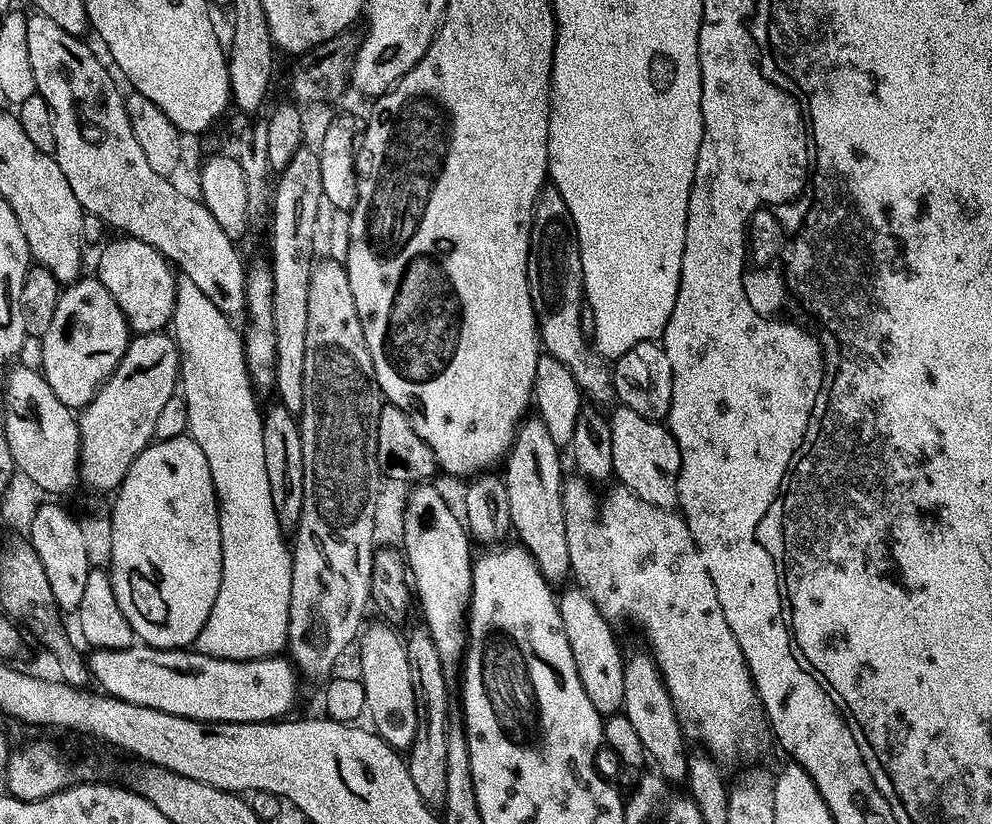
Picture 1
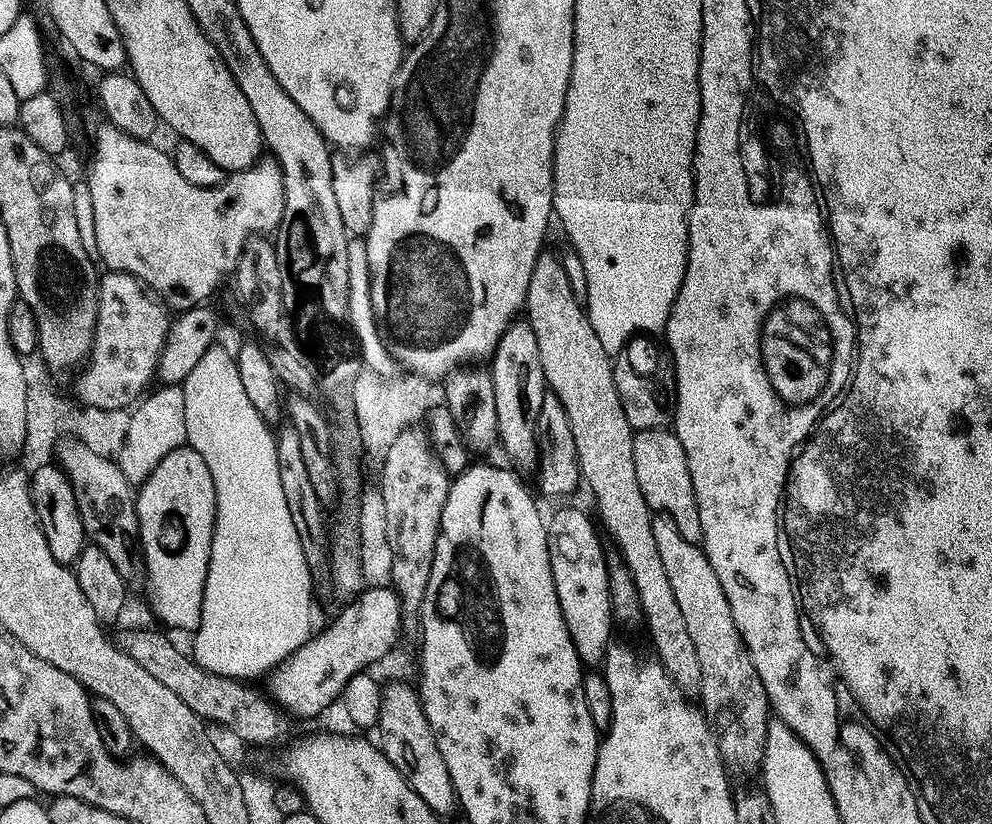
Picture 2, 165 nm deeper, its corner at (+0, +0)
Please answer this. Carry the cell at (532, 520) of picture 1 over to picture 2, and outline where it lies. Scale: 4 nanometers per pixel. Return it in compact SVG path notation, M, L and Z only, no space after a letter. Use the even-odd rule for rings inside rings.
M527 319L513 320L502 338L498 338L496 349L490 357L490 371L494 382L494 410L499 447L504 447L505 454L513 460L511 463L517 469L531 469L537 463L536 423L538 410L542 410L546 385L542 358L538 358L538 338L534 338L534 330Z

